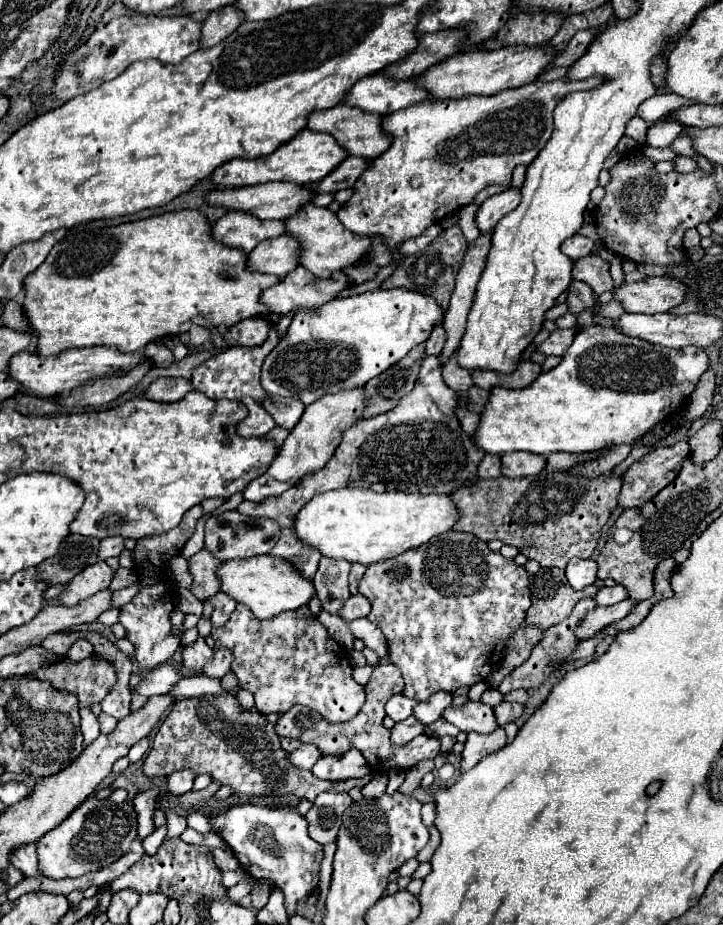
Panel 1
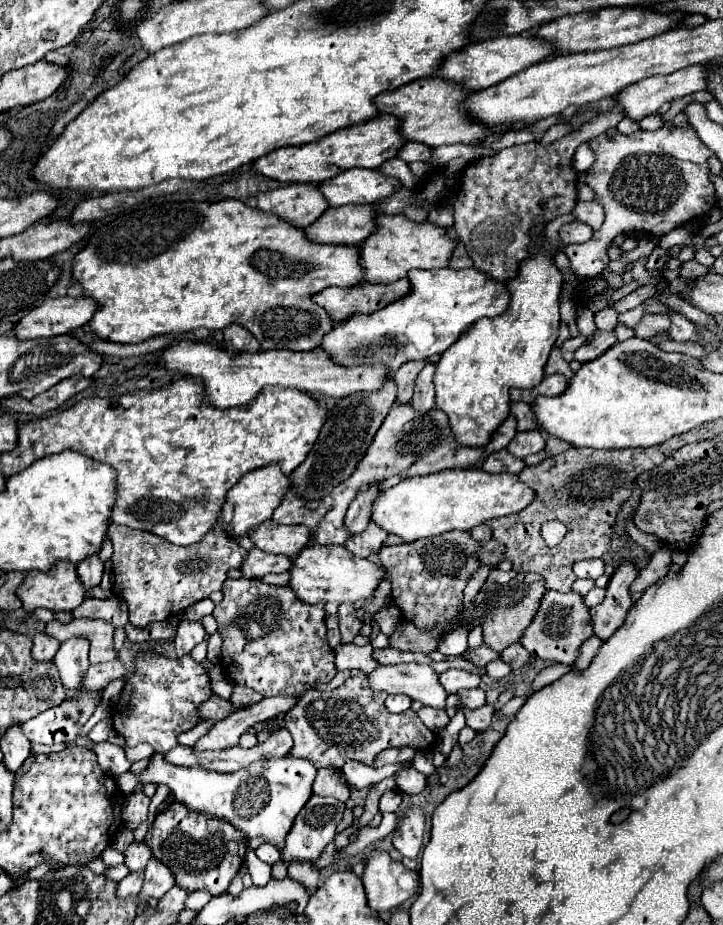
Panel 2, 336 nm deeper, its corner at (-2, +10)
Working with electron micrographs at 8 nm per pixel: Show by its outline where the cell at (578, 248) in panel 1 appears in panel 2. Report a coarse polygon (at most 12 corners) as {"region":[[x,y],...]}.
{"region":[[579,220],[559,230],[563,246],[581,244],[593,236],[591,226]]}

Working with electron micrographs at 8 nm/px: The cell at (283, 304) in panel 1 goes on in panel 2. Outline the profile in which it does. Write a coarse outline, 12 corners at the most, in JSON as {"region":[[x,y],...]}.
{"region":[[409,280],[325,288],[313,300],[335,322],[407,296]]}

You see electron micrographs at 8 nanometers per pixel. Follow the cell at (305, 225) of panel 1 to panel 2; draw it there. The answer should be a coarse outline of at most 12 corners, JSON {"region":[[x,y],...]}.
{"region":[[381,214],[361,242],[369,284],[447,268],[455,240],[429,220]]}

